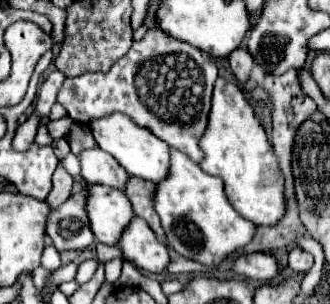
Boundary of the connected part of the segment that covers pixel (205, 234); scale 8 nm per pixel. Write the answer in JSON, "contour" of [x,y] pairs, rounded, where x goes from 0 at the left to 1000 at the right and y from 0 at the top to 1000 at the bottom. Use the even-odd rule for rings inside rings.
{"contour":[[[521,490],[515,582],[473,615],[467,674],[503,760],[509,806],[552,845],[624,878],[661,878],[715,826],[739,819],[776,766],[776,740],[745,727],[697,674],[673,589],[618,569],[588,530],[533,490]]]}

